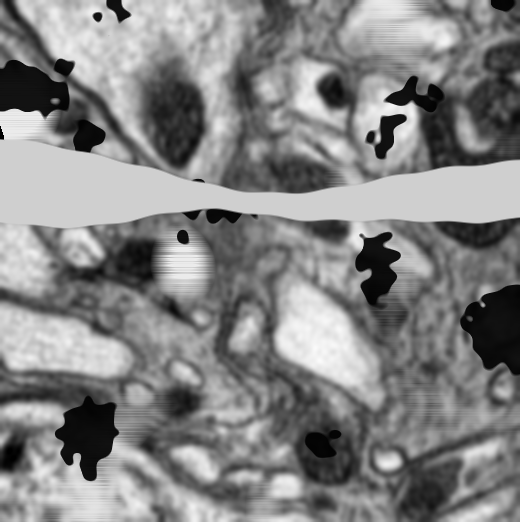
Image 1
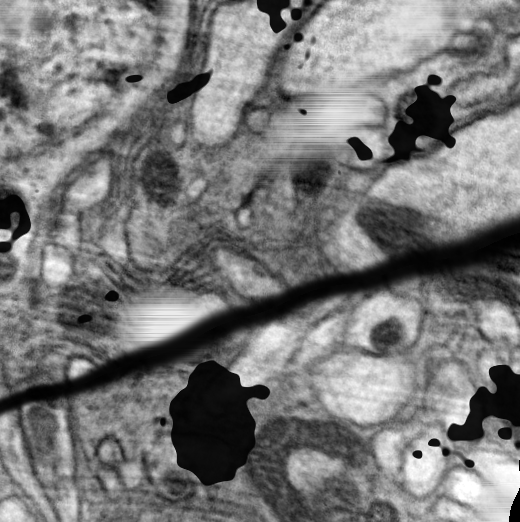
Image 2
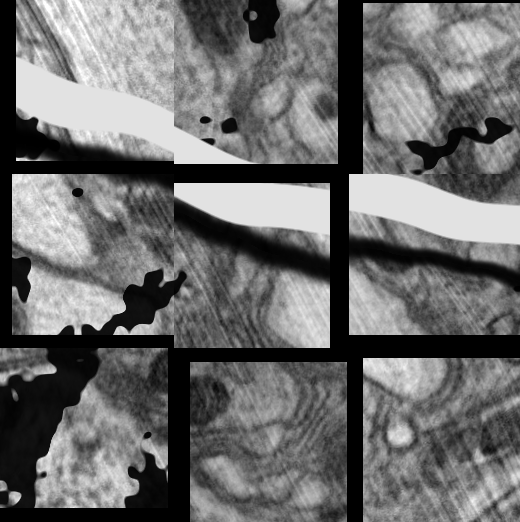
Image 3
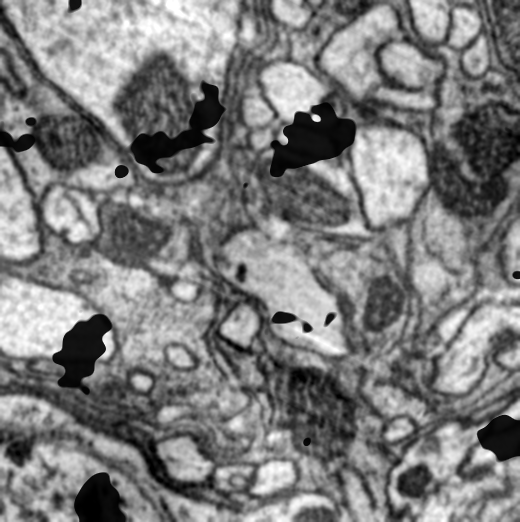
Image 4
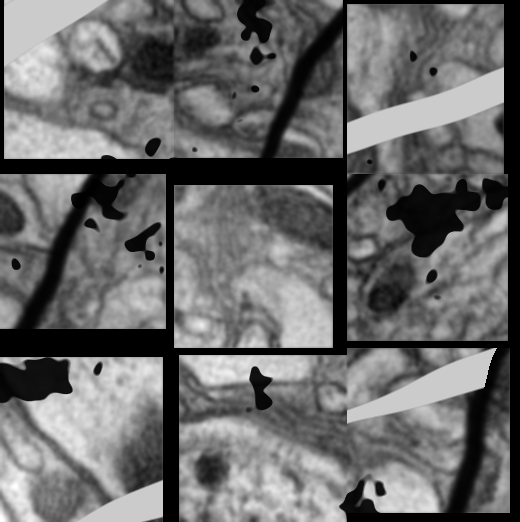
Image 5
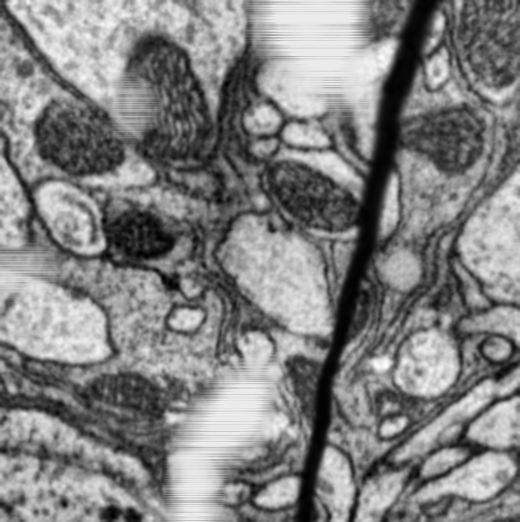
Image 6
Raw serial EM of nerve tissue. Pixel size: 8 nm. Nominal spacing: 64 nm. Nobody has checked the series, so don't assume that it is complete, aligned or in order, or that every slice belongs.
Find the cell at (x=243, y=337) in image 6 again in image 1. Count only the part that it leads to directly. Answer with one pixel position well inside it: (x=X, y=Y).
(x=250, y=323)

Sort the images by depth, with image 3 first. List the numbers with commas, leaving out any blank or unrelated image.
3, 2, 1, 5, 4, 6

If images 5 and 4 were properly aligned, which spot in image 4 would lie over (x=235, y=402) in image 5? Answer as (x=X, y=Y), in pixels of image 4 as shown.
(x=39, y=376)

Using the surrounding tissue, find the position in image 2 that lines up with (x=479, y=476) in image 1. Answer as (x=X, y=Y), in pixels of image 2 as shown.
(x=38, y=422)

